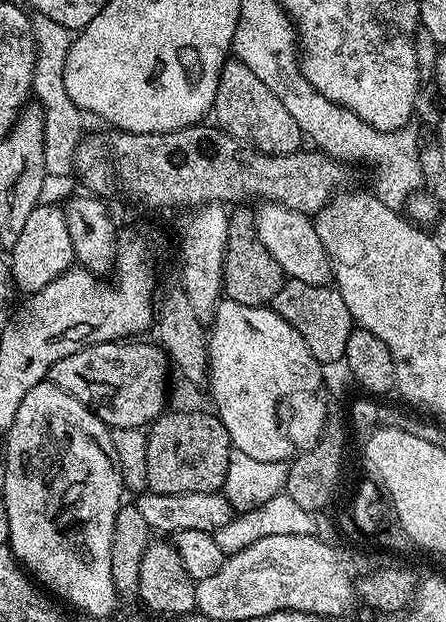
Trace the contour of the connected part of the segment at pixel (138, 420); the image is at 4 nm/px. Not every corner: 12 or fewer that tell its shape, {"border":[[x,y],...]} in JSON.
{"border":[[106,341],[53,363],[49,379],[111,429],[164,412],[158,344]]}

